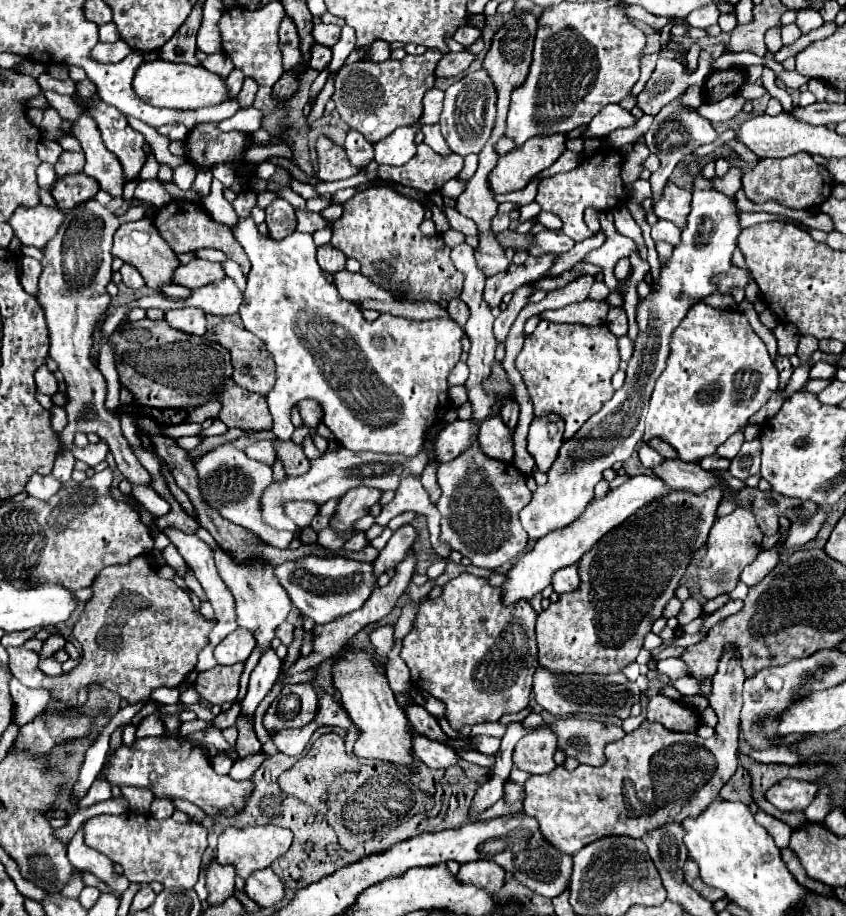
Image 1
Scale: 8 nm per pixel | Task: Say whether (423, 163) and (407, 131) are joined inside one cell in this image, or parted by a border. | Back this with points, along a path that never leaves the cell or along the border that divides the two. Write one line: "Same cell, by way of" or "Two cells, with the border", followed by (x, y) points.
Two cells, with the border (379, 165), (403, 166), (404, 164), (407, 164), (410, 160), (412, 160), (412, 158), (415, 158), (417, 152), (417, 145)

